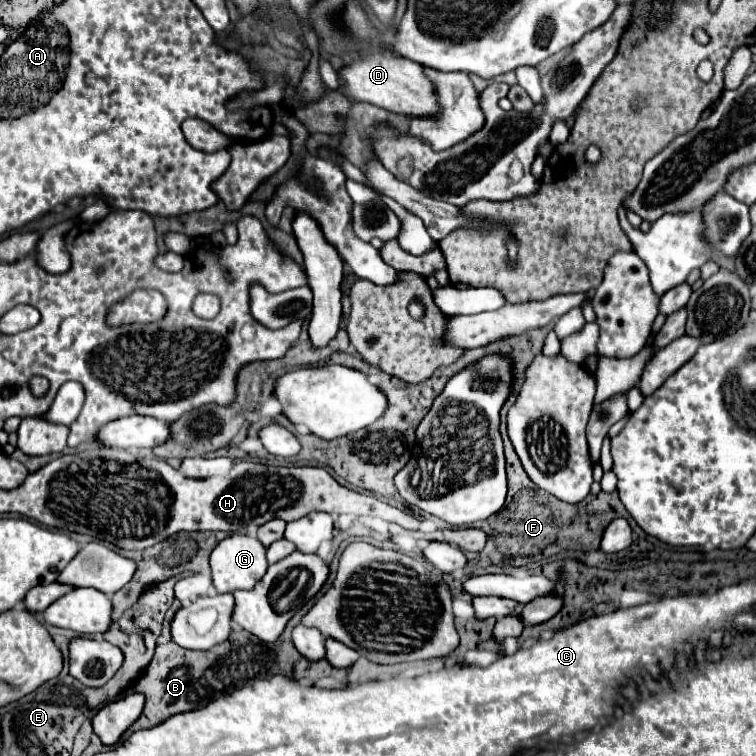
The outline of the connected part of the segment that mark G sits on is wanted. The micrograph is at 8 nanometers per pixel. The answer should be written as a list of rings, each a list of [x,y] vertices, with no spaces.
[[[232,534],[224,538],[210,556],[212,568],[212,582],[218,592],[234,592],[234,590],[252,590],[252,586],[264,576],[268,562],[266,562],[266,548],[258,538],[246,534]]]

